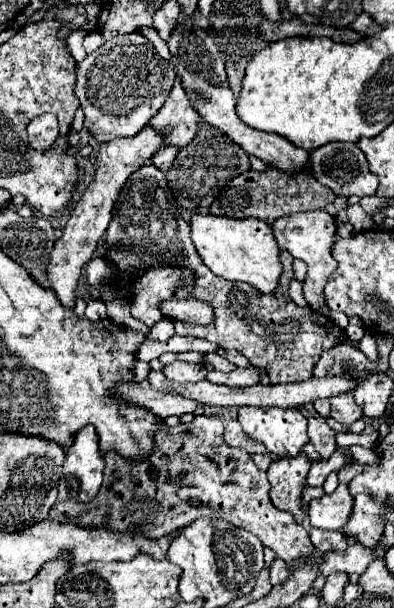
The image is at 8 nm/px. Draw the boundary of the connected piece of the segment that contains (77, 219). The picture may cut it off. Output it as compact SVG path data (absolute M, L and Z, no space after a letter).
M143 127L141 133L137 133L133 139L113 139L107 143L101 143L97 149L95 159L95 181L89 185L89 189L83 193L75 209L71 211L69 223L63 231L63 235L55 241L55 247L51 251L51 261L47 265L47 275L51 281L51 287L55 293L59 293L59 301L65 307L75 305L75 287L81 277L81 269L87 261L91 261L93 253L99 247L99 241L103 239L103 233L111 221L113 203L119 197L121 187L125 185L127 177L145 165L149 157L153 157L155 151L161 149L161 135L155 131L149 131L149 127Z

